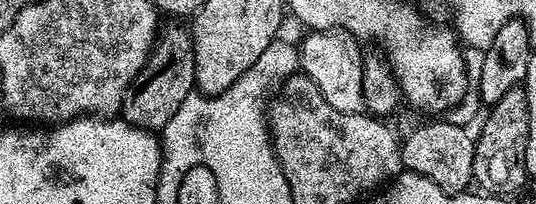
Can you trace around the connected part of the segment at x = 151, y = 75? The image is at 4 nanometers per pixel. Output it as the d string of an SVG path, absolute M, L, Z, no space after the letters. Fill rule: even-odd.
M169 25L160 30L153 50L149 52L147 63L133 80L132 86L125 92L125 101L121 104L120 116L129 124L147 129L160 131L165 124L179 111L183 99L194 92L195 51L193 50L193 34L181 25Z

